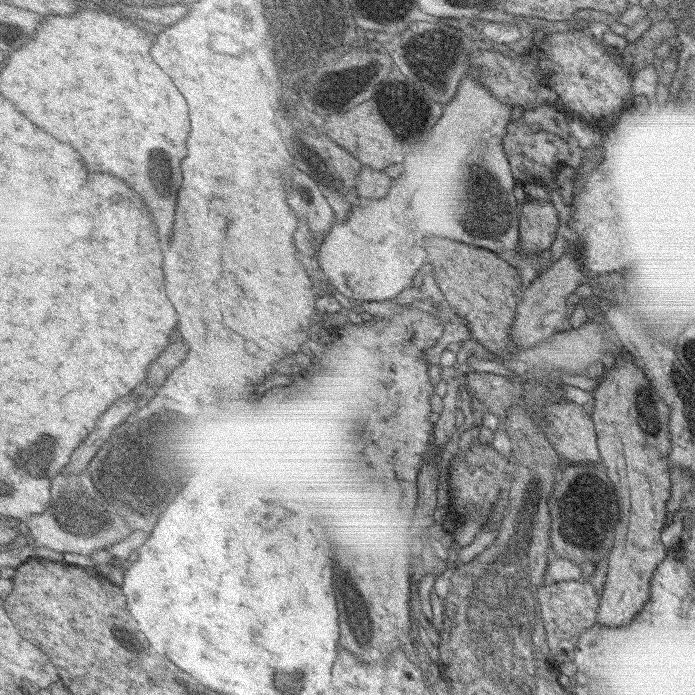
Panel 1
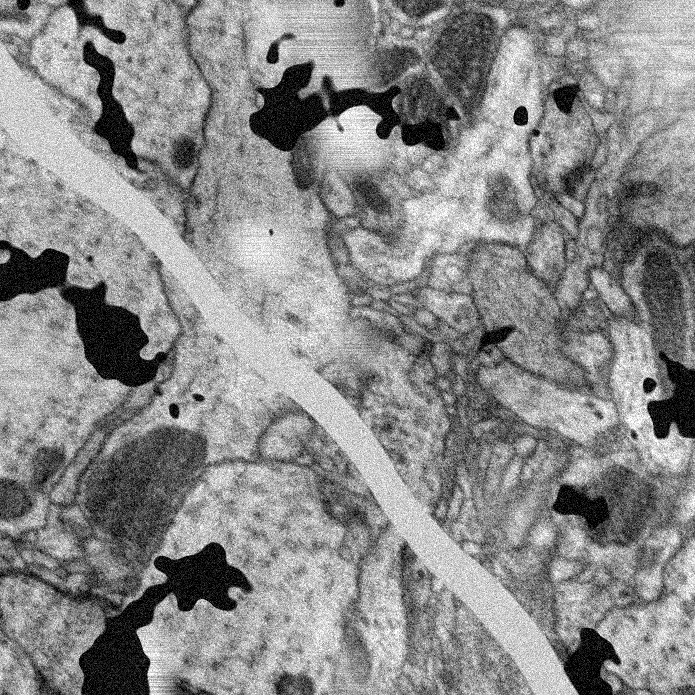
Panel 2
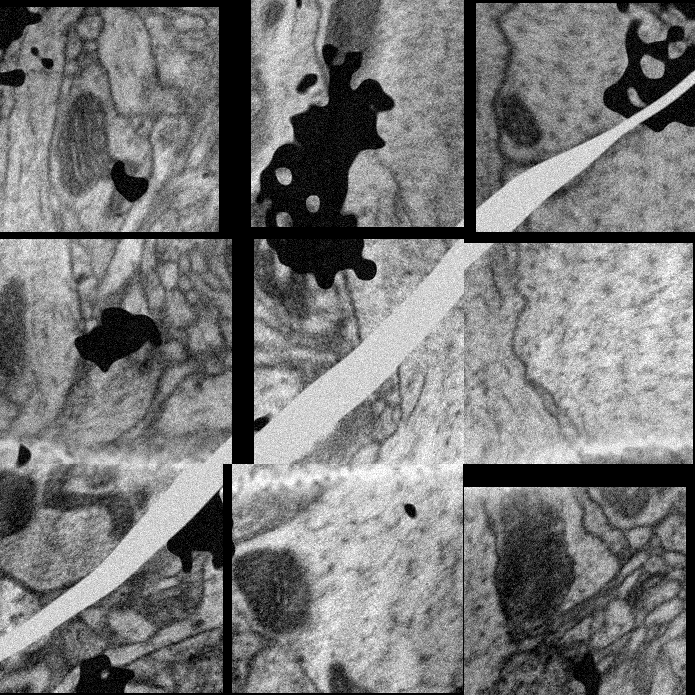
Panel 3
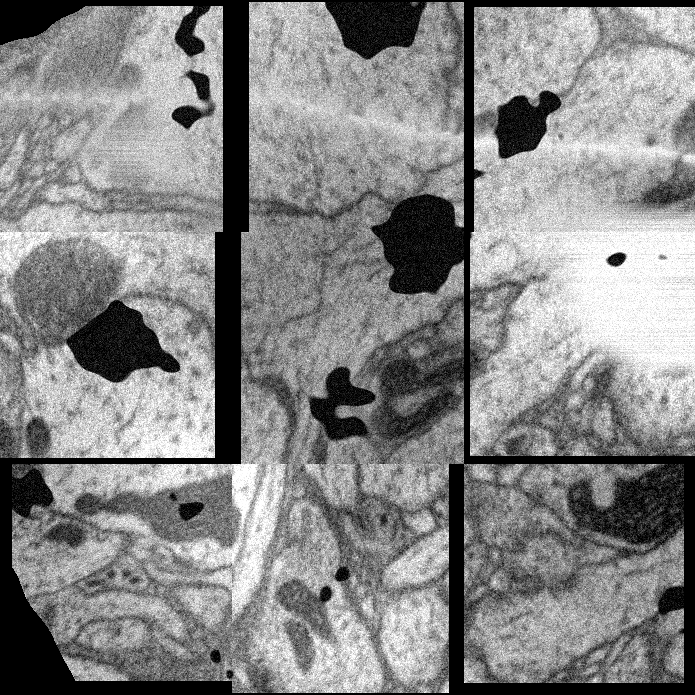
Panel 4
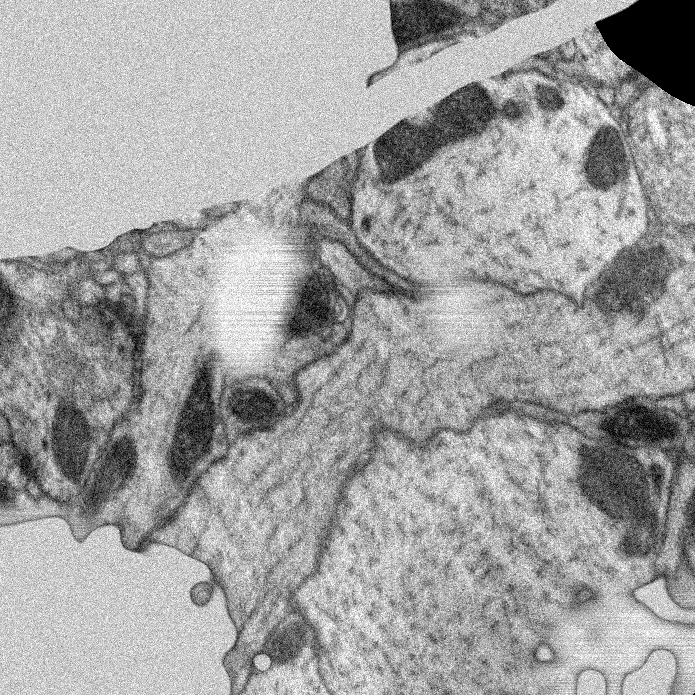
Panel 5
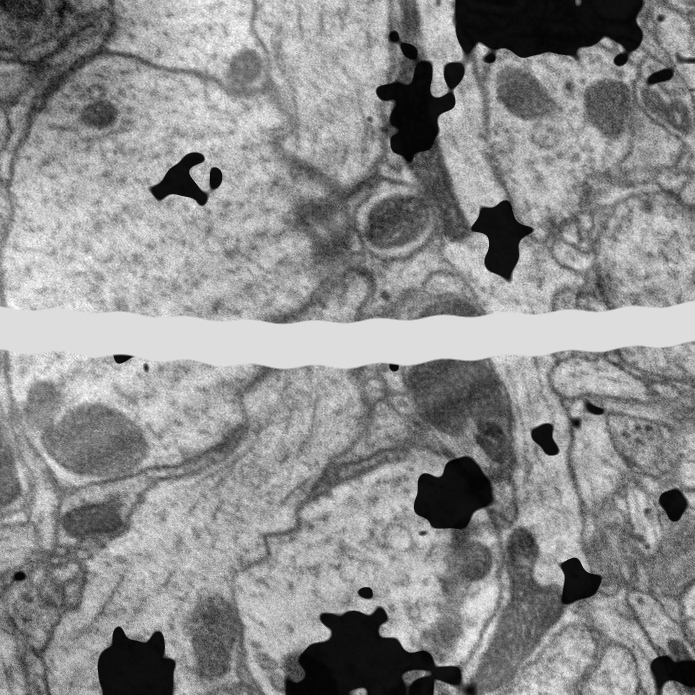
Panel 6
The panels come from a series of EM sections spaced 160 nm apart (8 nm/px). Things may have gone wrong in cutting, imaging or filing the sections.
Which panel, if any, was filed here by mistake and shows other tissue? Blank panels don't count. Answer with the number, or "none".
none

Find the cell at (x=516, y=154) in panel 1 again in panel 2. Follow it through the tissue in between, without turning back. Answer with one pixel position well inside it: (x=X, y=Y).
(x=564, y=145)

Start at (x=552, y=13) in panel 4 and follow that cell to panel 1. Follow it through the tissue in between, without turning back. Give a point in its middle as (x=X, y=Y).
(x=90, y=78)

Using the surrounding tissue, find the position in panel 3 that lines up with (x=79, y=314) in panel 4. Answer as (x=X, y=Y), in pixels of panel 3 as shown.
(x=498, y=589)

